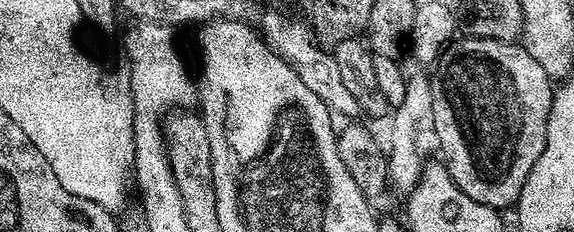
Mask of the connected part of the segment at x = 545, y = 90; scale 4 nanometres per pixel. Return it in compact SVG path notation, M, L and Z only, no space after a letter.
M465 36L463 39L453 40L447 49L451 53L460 53L460 49L464 49L464 53L484 53L484 57L496 57L496 61L500 61L500 65L504 65L504 69L508 69L508 73L512 73L516 81L520 81L520 101L524 101L524 137L520 137L520 153L516 153L516 165L512 165L512 173L508 173L508 177L504 177L500 185L484 185L484 181L476 177L476 169L449 169L452 165L452 153L456 153L456 165L464 165L464 161L460 161L460 153L468 153L468 149L460 149L464 141L460 141L460 129L452 125L452 117L434 117L434 131L438 131L440 144L438 153L443 165L450 171L450 179L454 179L459 189L470 195L470 199L474 199L474 203L482 203L497 211L505 211L511 205L513 208L520 200L522 187L526 187L526 179L530 179L534 163L538 163L538 155L542 155L546 147L546 131L554 92L553 78L548 77L546 71L542 71L538 59L530 56L520 43L480 41L477 37Z

